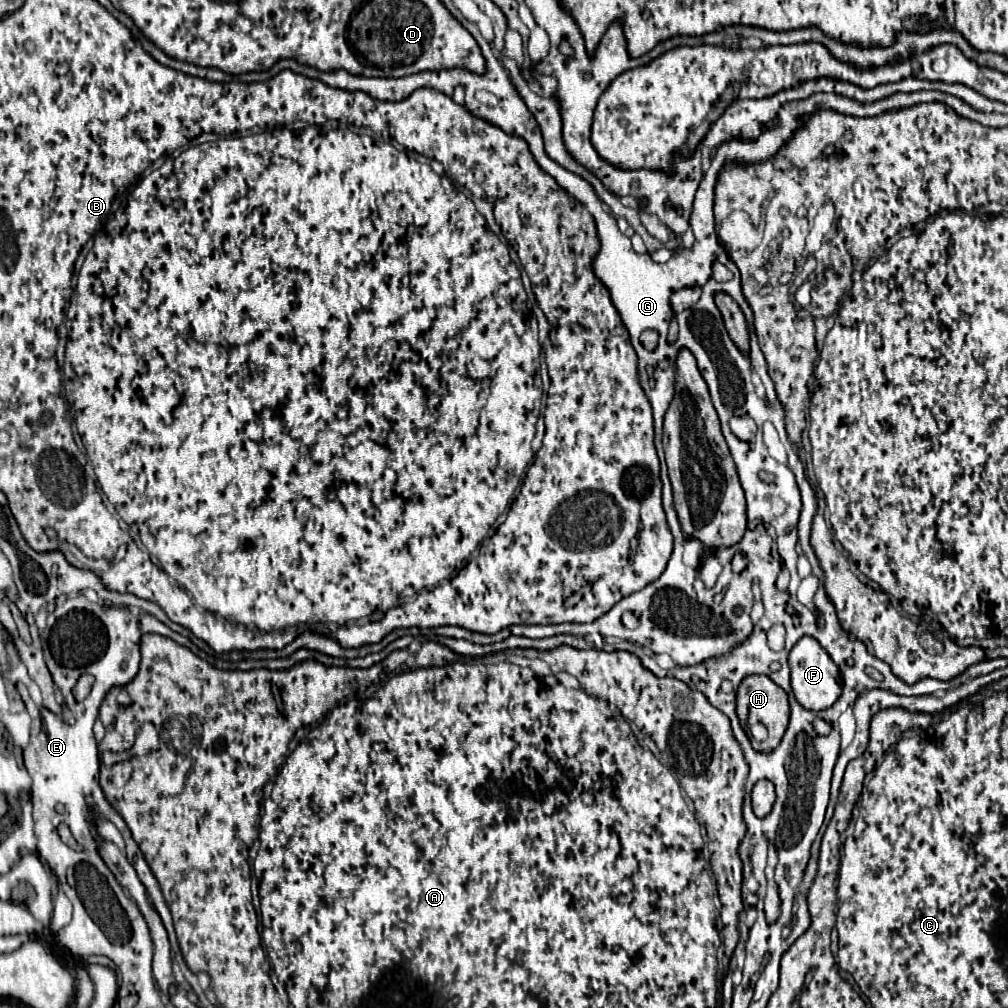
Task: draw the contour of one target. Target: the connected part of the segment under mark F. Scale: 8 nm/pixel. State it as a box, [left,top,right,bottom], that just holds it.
[789,637,843,711]

